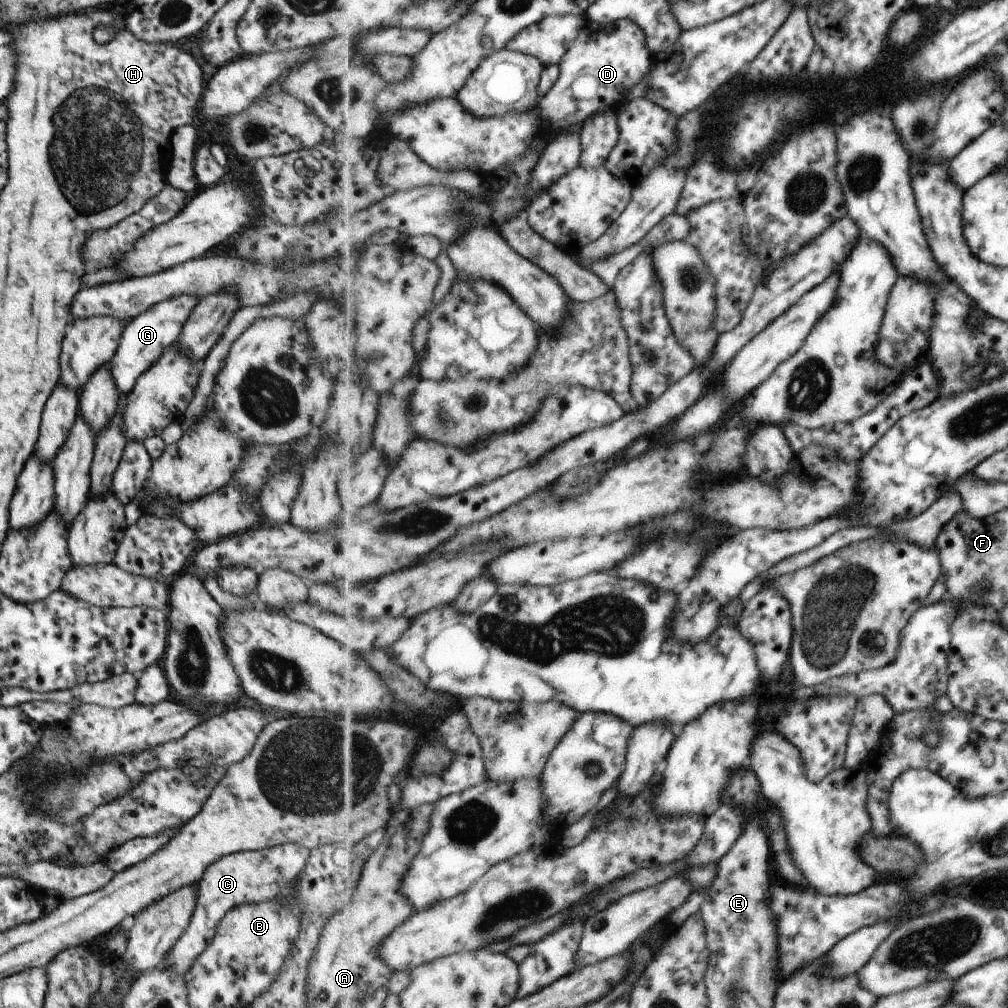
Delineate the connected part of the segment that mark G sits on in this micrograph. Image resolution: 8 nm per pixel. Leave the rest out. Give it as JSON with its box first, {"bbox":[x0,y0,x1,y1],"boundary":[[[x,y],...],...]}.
{"bbox":[110,295,196,396],"boundary":[[[175,295],[156,302],[150,309],[138,314],[125,324],[116,351],[110,358],[112,381],[115,383],[119,395],[123,393],[127,396],[135,379],[144,373],[165,349],[174,344],[196,302],[195,295]]]}

